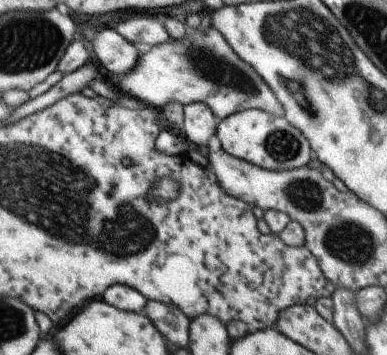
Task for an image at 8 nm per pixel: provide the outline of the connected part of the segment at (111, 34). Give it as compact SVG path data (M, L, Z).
M111 29L99 31L92 40L92 46L97 65L103 67L111 78L133 71L141 57L133 44Z

